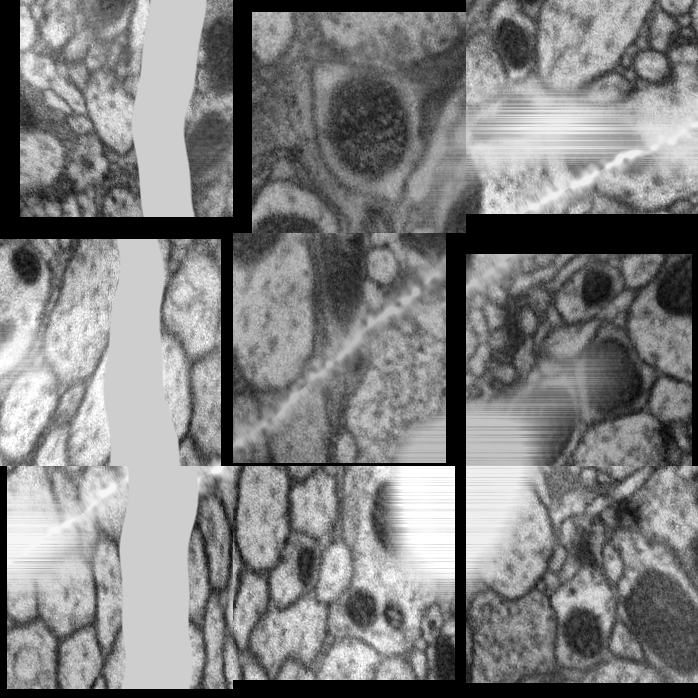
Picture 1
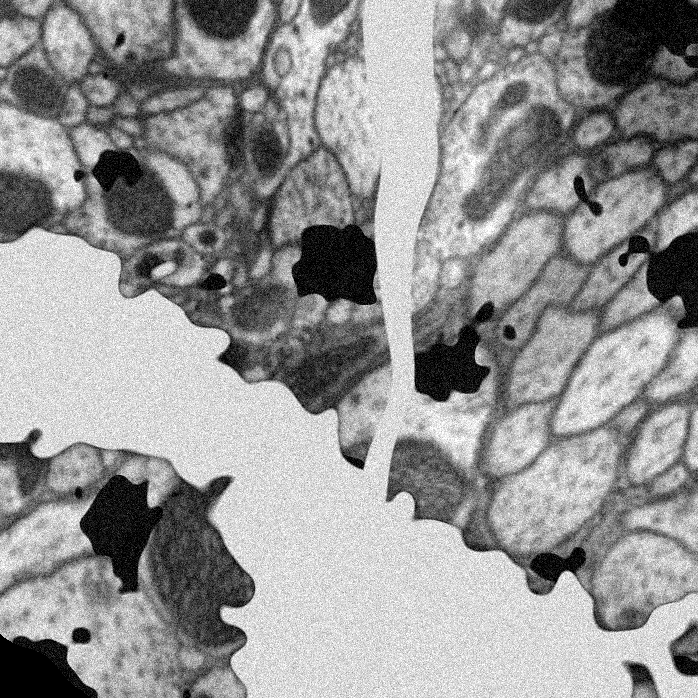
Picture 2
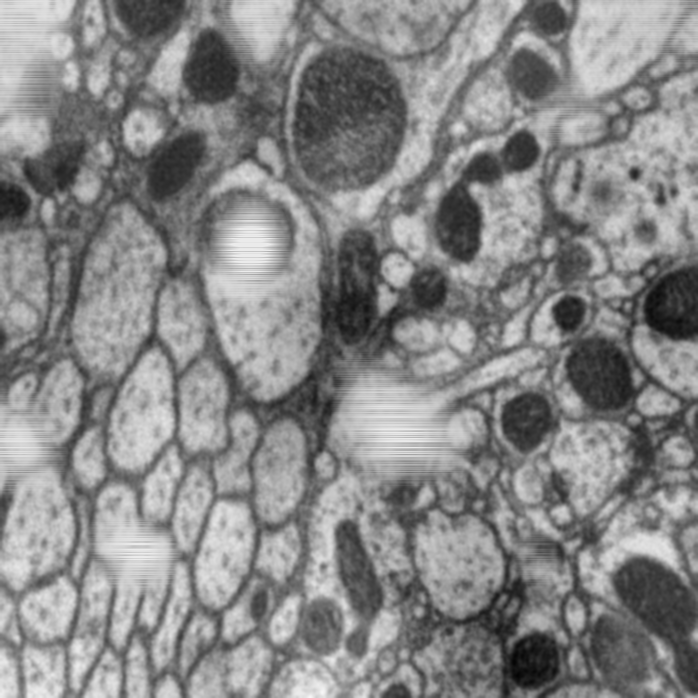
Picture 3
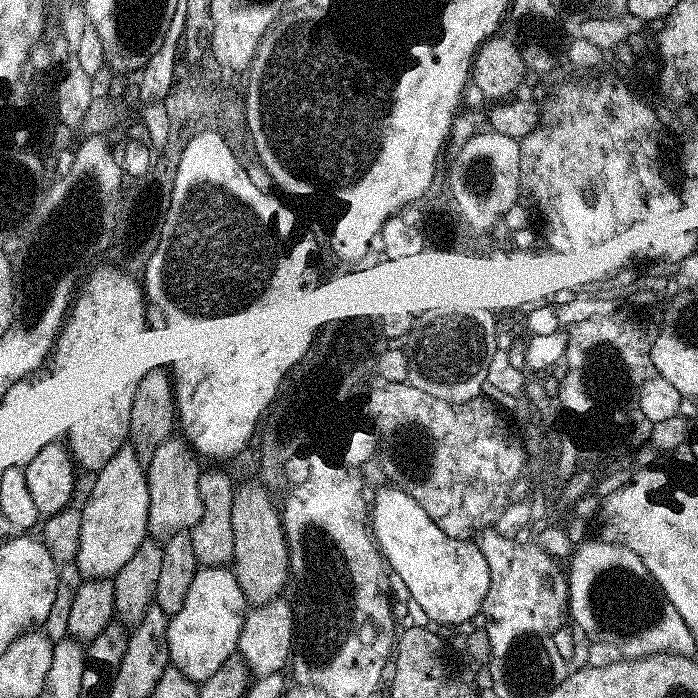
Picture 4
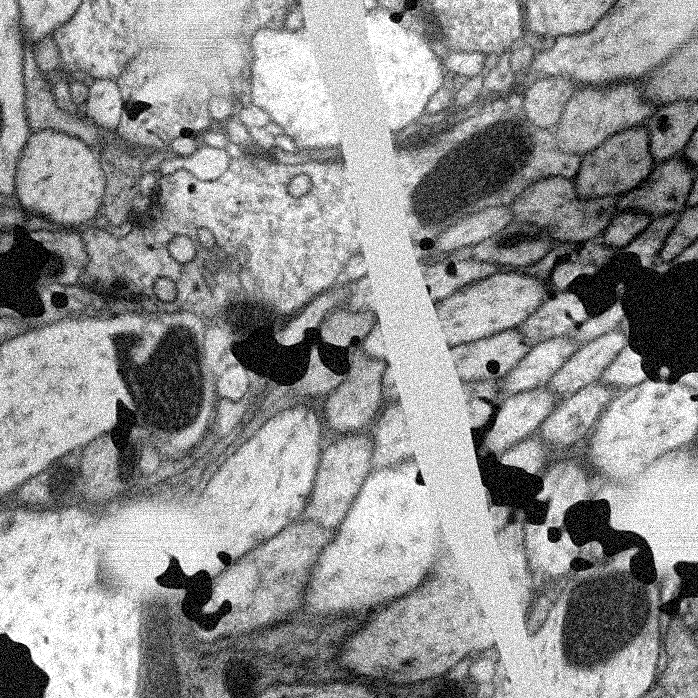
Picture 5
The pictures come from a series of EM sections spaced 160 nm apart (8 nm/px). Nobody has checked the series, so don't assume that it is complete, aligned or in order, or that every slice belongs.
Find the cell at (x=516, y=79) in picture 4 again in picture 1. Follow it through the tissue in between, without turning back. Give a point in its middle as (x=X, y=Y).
(x=479, y=75)

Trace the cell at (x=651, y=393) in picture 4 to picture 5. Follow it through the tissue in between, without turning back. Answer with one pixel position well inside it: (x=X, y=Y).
(x=103, y=104)

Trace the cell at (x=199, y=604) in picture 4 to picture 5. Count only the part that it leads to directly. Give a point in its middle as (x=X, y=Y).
(x=495, y=303)

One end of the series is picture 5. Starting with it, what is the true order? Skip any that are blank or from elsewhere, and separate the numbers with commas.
5, 1, 3, 2, 4

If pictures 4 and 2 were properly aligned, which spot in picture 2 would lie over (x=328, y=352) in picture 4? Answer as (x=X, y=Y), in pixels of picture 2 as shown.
(x=353, y=362)

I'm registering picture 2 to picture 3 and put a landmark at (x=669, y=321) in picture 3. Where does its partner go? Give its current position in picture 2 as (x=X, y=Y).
(x=43, y=197)

